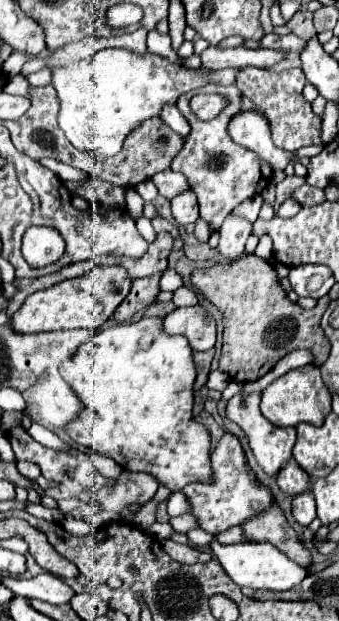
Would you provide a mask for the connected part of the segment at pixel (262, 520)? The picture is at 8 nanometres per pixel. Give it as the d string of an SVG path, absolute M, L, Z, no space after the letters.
M271 503L267 509L263 509L263 513L257 513L253 517L249 517L245 523L241 523L241 529L247 537L247 541L267 541L271 545L275 545L281 553L285 553L289 559L293 559L295 563L309 567L311 565L311 555L309 551L301 545L301 541L297 539L297 533L289 527L281 507L275 503Z

